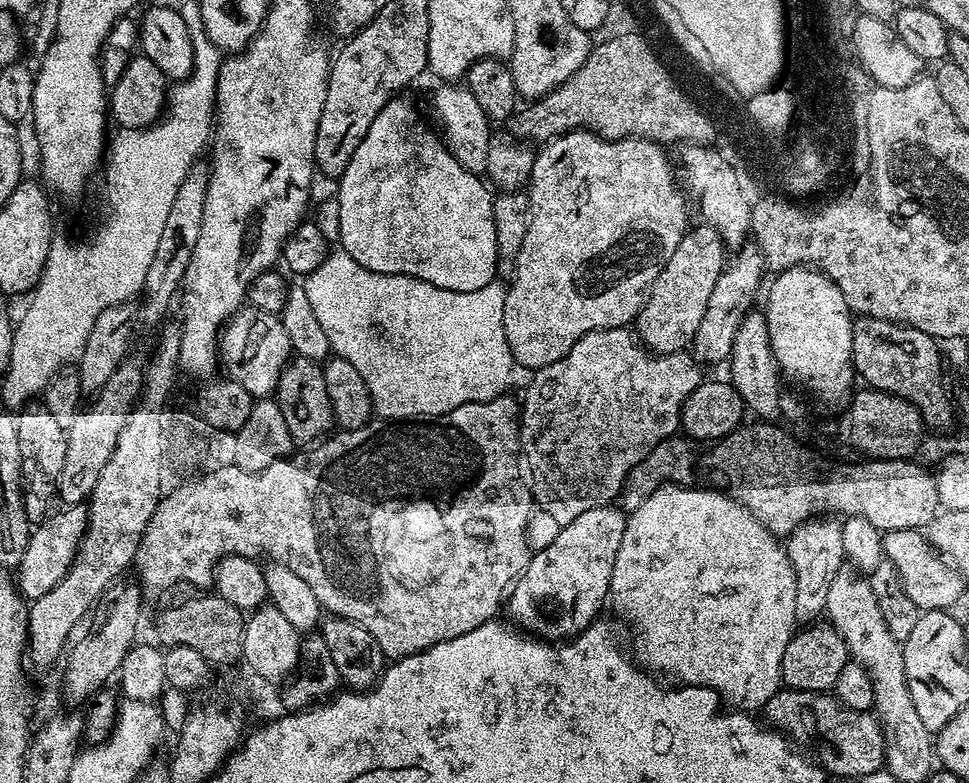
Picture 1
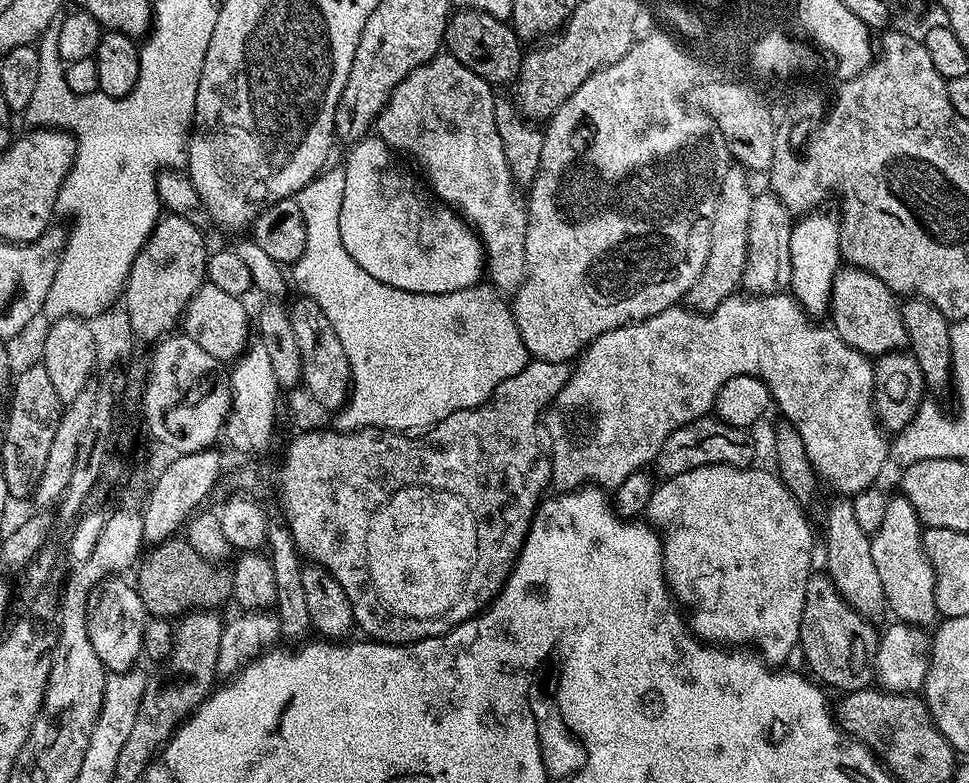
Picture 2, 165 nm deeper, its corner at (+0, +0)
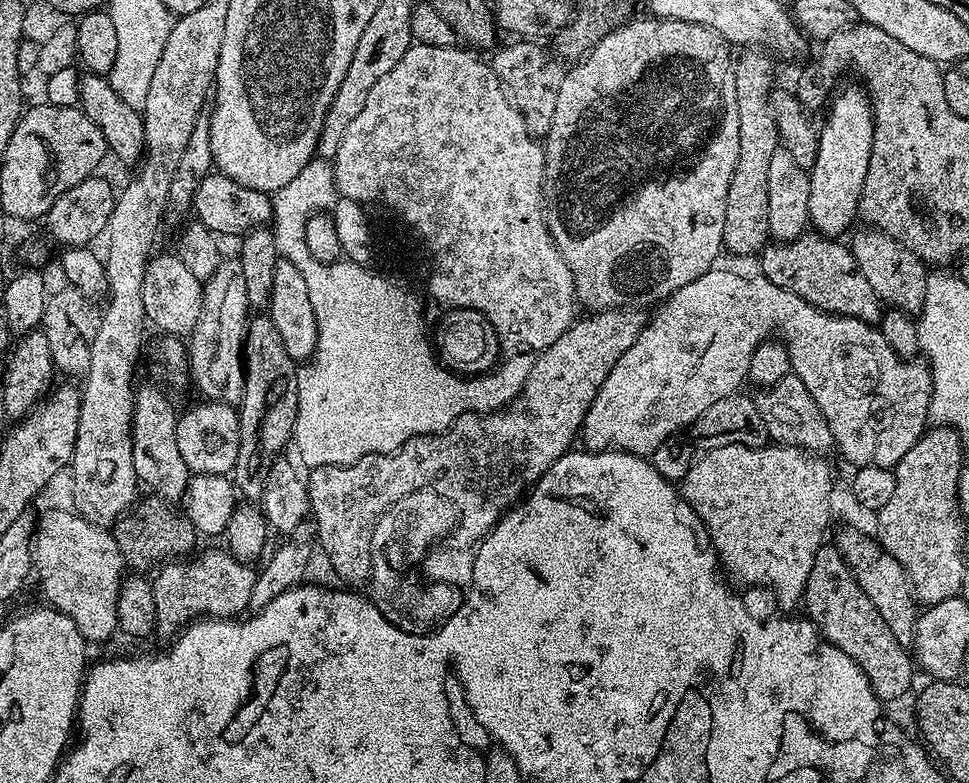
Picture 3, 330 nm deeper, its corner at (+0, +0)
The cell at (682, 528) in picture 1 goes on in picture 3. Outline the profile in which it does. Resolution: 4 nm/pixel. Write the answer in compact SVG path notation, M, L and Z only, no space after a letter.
M779 442L763 448L718 444L709 449L705 456L693 459L690 470L679 481L680 495L704 523L719 563L733 581L767 588L781 609L795 609L792 607L803 601L810 566L814 566L818 550L826 544L824 531L828 528L828 507L832 504L832 472L824 461L827 459Z

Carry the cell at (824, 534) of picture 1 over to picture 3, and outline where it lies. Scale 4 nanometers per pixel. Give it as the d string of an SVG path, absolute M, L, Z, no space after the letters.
M713 266L706 274L694 278L694 282L679 288L674 295L668 297L655 309L656 313L653 311L649 315L647 324L638 334L634 344L622 354L622 358L618 358L618 362L614 362L610 374L606 374L602 386L596 391L594 402L590 402L582 425L583 447L589 452L607 452L612 449L629 452L635 456L651 457L652 452L658 450L658 446L667 444L669 440L680 434L683 428L684 431L691 429L692 423L706 410L710 410L710 406L714 406L714 402L718 398L733 395L735 388L732 387L736 384L736 376L743 377L748 371L750 354L754 350L758 350L758 346L765 340L777 336L788 346L792 363L791 375L802 378L802 382L806 382L806 390L810 390L810 398L814 398L814 402L818 402L818 410L822 410L822 414L830 426L832 442L838 452L840 448L841 454L856 468L864 468L867 464L877 464L879 468L895 469L902 454L906 454L906 450L910 450L910 446L914 446L914 442L918 442L926 431L926 423L929 421L928 407L932 397L932 370L927 363L920 358L899 356L890 346L890 342L886 342L886 338L882 338L879 327L862 322L858 318L833 316L830 312L818 310L814 306L810 306L810 302L798 298L798 294L794 294L782 286L774 286L774 282L770 282L765 276L759 274L743 276L740 272L727 272L726 269L720 267Z

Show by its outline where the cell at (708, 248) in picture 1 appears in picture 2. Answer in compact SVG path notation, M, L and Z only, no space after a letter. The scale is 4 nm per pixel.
M730 166L724 171L724 178L721 180L716 194L710 254L706 258L706 266L702 266L702 274L689 289L686 297L687 303L694 312L713 312L727 296L733 295L742 284L746 254L748 253L750 210L754 192L753 189L748 189L748 180L744 177L745 169L740 168Z

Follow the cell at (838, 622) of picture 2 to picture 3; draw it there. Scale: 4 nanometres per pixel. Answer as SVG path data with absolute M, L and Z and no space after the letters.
M825 546L818 550L814 566L810 566L810 578L806 578L802 604L808 607L807 619L812 621L824 640L838 646L842 654L858 662L881 702L900 700L911 690L914 660L909 649L898 642L890 626L882 622L882 614L874 610L874 602L866 598L862 586L858 586L850 566L846 566L835 546Z

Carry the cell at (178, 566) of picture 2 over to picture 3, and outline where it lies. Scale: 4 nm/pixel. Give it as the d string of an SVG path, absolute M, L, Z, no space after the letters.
M148 494L145 500L137 499L132 507L115 521L111 533L117 540L124 563L129 569L155 569L173 558L187 557L197 547L196 527L189 522L183 511L175 512L172 508L175 507L169 501L161 500L159 495Z

